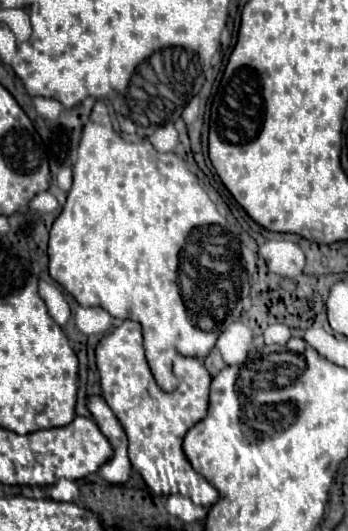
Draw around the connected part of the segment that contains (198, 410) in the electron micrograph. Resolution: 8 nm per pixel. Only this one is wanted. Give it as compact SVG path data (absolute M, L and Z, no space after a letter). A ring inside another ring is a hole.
M124 320L98 342L96 366L100 372L102 398L120 420L128 436L128 456L132 468L140 472L150 492L165 496L180 493L190 498L196 506L208 508L214 504L214 500L218 500L218 492L200 474L194 472L194 468L182 452L182 438L196 422L200 422L208 414L208 392L212 378L200 360L178 354L178 388L168 394L158 388L142 350L144 348L140 324L134 320ZM106 350L114 350L112 364L110 358L106 364Z

